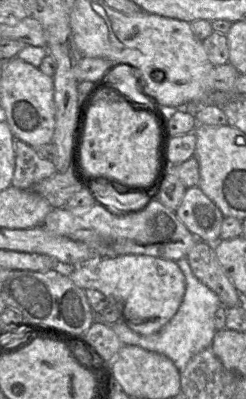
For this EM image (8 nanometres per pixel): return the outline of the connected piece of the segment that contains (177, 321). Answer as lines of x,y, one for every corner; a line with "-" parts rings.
181,258
175,262
185,276
186,290
178,311
166,325
151,335
138,334
122,321
108,325
116,333
123,345
139,346
162,354
172,360
179,371
183,371
192,357
211,346
217,331
214,324
214,316
222,304
218,295
193,274
187,258

